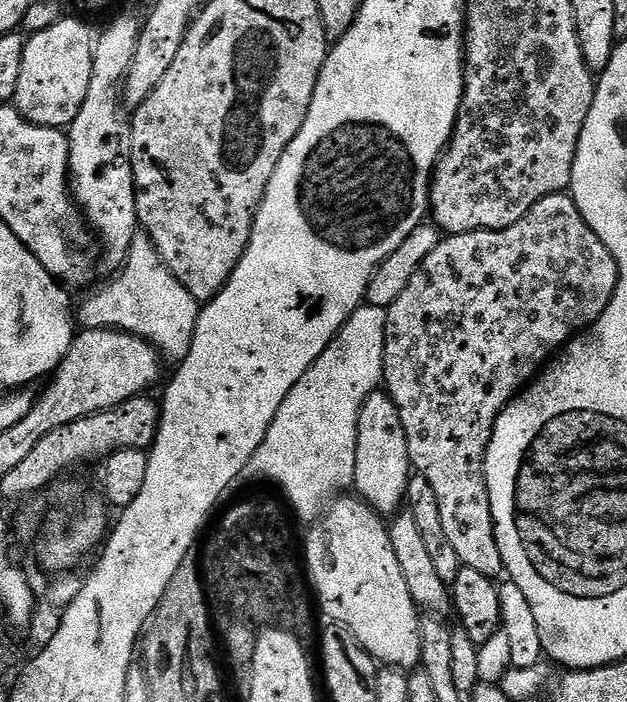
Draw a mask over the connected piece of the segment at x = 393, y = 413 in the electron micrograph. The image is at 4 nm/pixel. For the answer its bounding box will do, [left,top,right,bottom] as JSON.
[352,390,409,514]

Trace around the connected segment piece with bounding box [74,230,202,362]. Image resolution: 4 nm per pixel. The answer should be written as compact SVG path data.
M142 230L137 231L136 237L130 242L128 257L124 259L120 272L101 292L96 292L84 305L77 307L74 312L75 319L81 329L109 328L114 332L129 332L131 336L138 337L151 344L165 361L179 362L186 358L192 345L196 323L200 317L201 301L192 297L190 290L170 274L168 267L162 262L154 242Z

